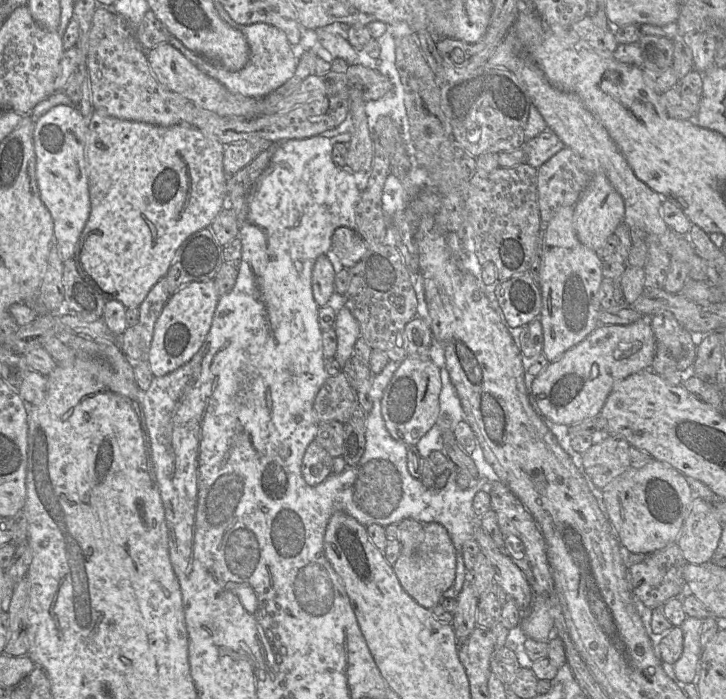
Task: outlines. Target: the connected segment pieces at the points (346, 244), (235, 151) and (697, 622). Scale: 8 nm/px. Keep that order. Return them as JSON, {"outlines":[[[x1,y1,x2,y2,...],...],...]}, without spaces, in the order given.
{"outlines":[[[337,228,332,235,331,251,345,269,353,267,367,252,367,244,356,230]],[[250,140,250,141,240,141,236,143,231,143,227,146,225,146,224,150,224,159,223,159,223,167,224,171,227,174,227,176,234,175,239,170,243,169,245,166,247,166,250,162,252,162,262,151,264,151,270,144,277,144,272,143,267,140]],[[686,616,679,626,683,634,683,650,673,664,676,678,683,683,696,683,701,656,700,628,703,620]]]}

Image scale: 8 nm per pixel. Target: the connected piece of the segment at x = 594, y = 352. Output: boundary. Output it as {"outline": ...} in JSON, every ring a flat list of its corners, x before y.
{"outline":[[649,317,628,325,599,325,583,341,567,350,558,359,534,377,531,388,531,403,537,412,552,423,571,425,600,414,613,386,631,374,650,370,655,354,655,337]]}

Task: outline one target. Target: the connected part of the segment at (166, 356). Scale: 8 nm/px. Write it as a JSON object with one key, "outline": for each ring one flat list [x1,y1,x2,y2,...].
{"outline":[[214,280,188,283,170,296,156,321,147,354,154,377,175,371,199,351,211,327,219,298]]}

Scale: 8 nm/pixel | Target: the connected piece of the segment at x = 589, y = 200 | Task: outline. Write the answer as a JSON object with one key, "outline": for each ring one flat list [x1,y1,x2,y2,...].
{"outline":[[603,173,592,176,579,200,574,206,573,227,578,240,587,248,597,252,607,238,613,235,623,223,625,204,622,196]]}

